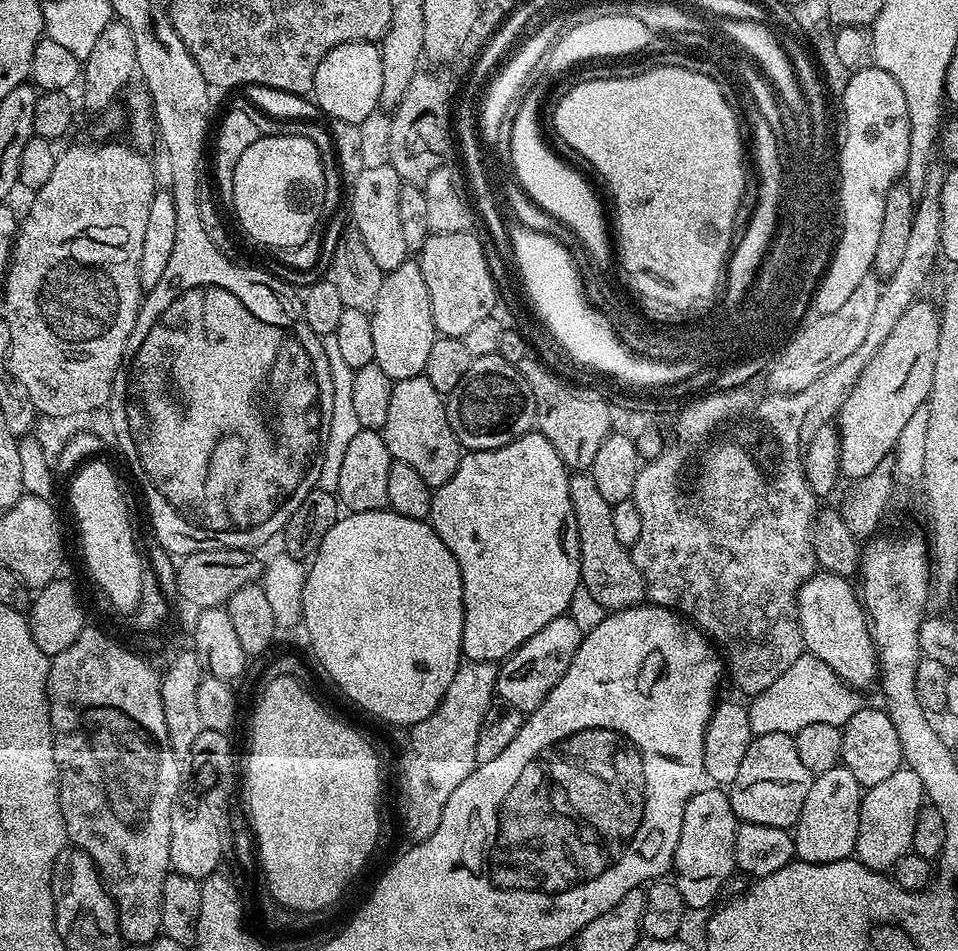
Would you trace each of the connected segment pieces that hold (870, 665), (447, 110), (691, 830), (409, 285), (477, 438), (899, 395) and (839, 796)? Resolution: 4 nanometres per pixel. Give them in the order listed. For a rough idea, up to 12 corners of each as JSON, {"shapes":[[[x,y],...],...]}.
{"shapes":[[[817,571],[796,595],[805,649],[849,688],[877,683],[857,589]],[[417,71],[391,113],[387,163],[423,185],[446,163],[452,92]],[[723,787],[686,802],[672,868],[689,909],[734,873],[737,823]],[[415,259],[384,273],[370,313],[374,362],[423,373],[438,338]],[[475,357],[447,393],[461,449],[501,448],[536,426],[517,365]],[[917,299],[838,413],[838,472],[871,477],[929,400],[941,313]],[[843,766],[815,777],[794,829],[811,864],[856,851],[862,789]]]}

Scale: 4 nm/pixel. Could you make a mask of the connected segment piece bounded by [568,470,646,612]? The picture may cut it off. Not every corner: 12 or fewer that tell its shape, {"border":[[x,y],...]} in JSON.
{"border":[[587,471],[569,475],[580,583],[608,612],[645,603],[612,505]]}

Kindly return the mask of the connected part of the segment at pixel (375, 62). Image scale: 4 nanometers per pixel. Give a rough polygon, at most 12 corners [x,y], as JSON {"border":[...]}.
{"border":[[375,43],[334,46],[311,95],[332,120],[363,125],[381,107]]}

